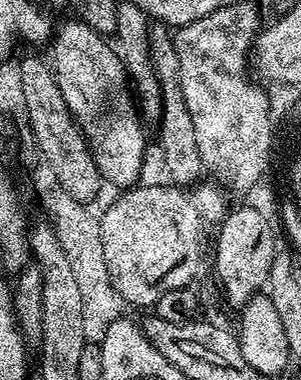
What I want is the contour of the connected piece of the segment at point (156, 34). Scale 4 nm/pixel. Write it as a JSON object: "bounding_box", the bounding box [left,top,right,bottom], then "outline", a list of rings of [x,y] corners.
{"bounding_box":[148,21,203,188],"outline":[[[156,21],[149,26],[148,48],[151,49],[152,66],[156,71],[162,89],[163,112],[160,114],[158,130],[160,130],[160,147],[164,167],[171,178],[169,180],[175,186],[187,188],[201,178],[203,168],[195,142],[192,120],[188,109],[186,109],[182,87],[180,86],[178,55],[175,53],[173,34],[167,24]]]}

